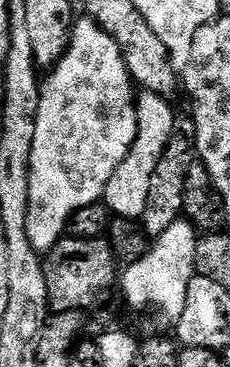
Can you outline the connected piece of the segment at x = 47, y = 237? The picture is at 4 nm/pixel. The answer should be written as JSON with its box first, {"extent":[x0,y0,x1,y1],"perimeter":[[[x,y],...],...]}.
{"extent":[27,16,137,252],"perimeter":[[[85,16],[82,19],[82,22],[81,19],[74,21],[67,52],[46,73],[49,75],[44,75],[41,83],[35,144],[31,144],[31,188],[27,216],[27,240],[31,240],[33,249],[38,252],[48,252],[61,241],[75,212],[96,206],[104,199],[106,184],[131,152],[137,135],[137,108],[133,94],[135,83],[119,44],[92,18]]]}

